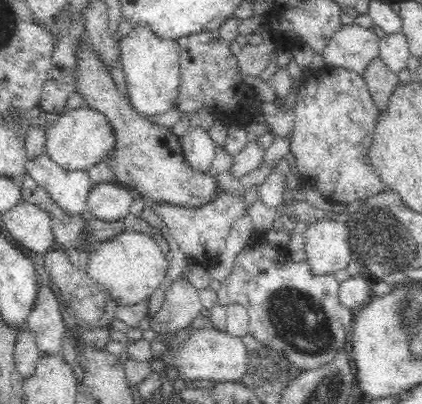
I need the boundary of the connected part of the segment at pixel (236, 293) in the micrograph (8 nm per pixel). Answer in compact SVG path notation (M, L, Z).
M257 236L243 247L242 255L246 255L248 261L244 261L246 265L242 265L242 261L240 265L233 265L230 275L225 277L217 291L217 303L225 306L243 305L249 315L247 333L301 373L330 363L337 356L338 350L346 347L347 333L353 329L354 316L354 311L340 303L339 283L334 273L314 274L308 262L294 262L286 247L273 248L270 244L265 245L265 242L265 236Z

